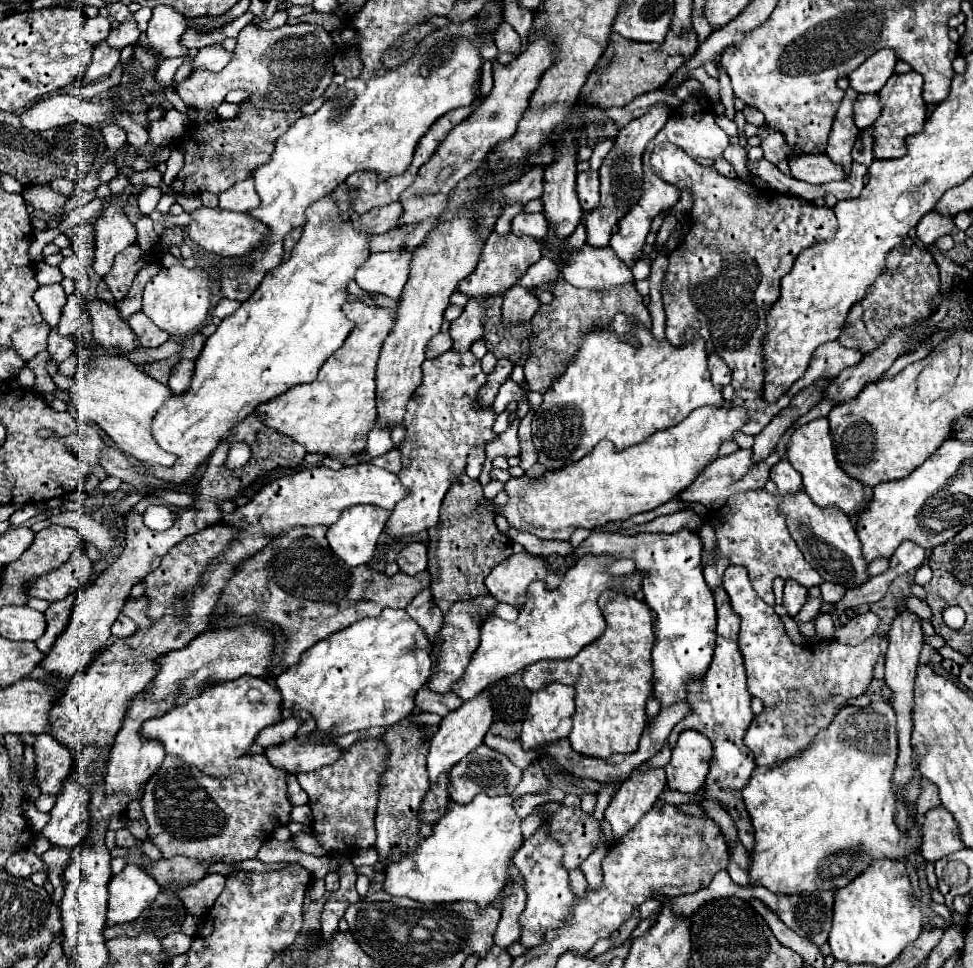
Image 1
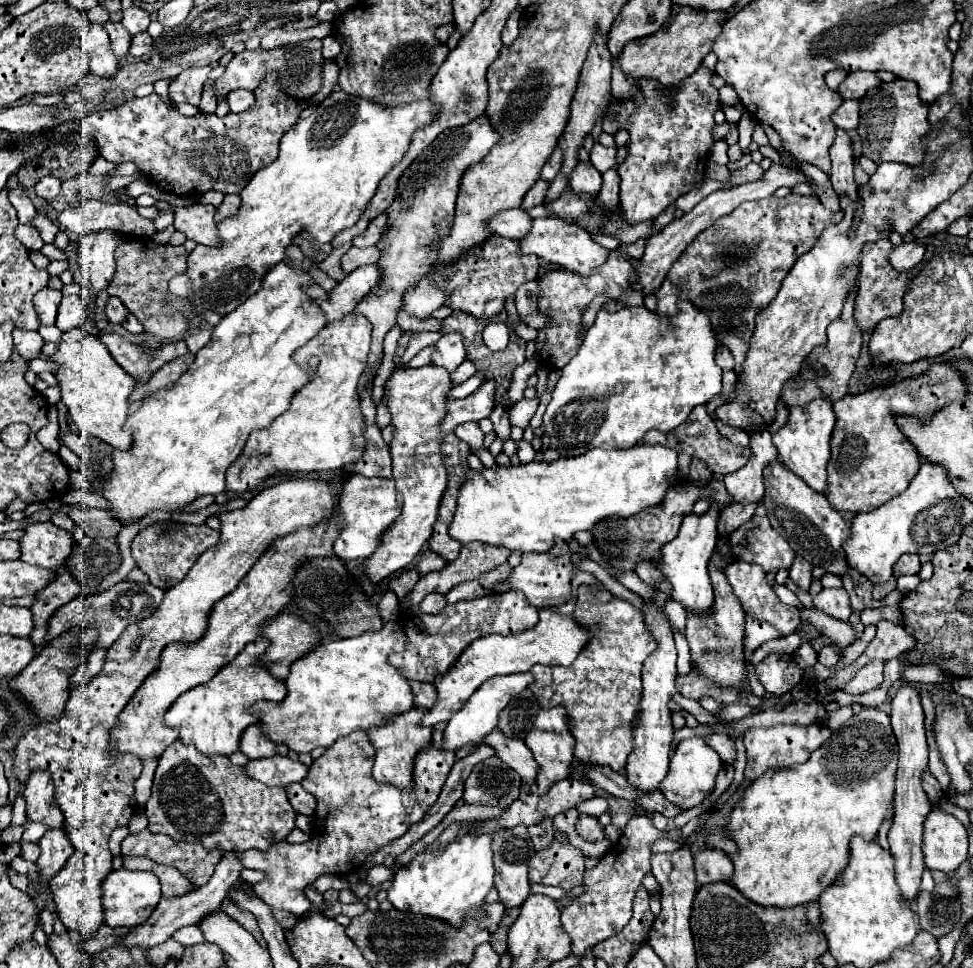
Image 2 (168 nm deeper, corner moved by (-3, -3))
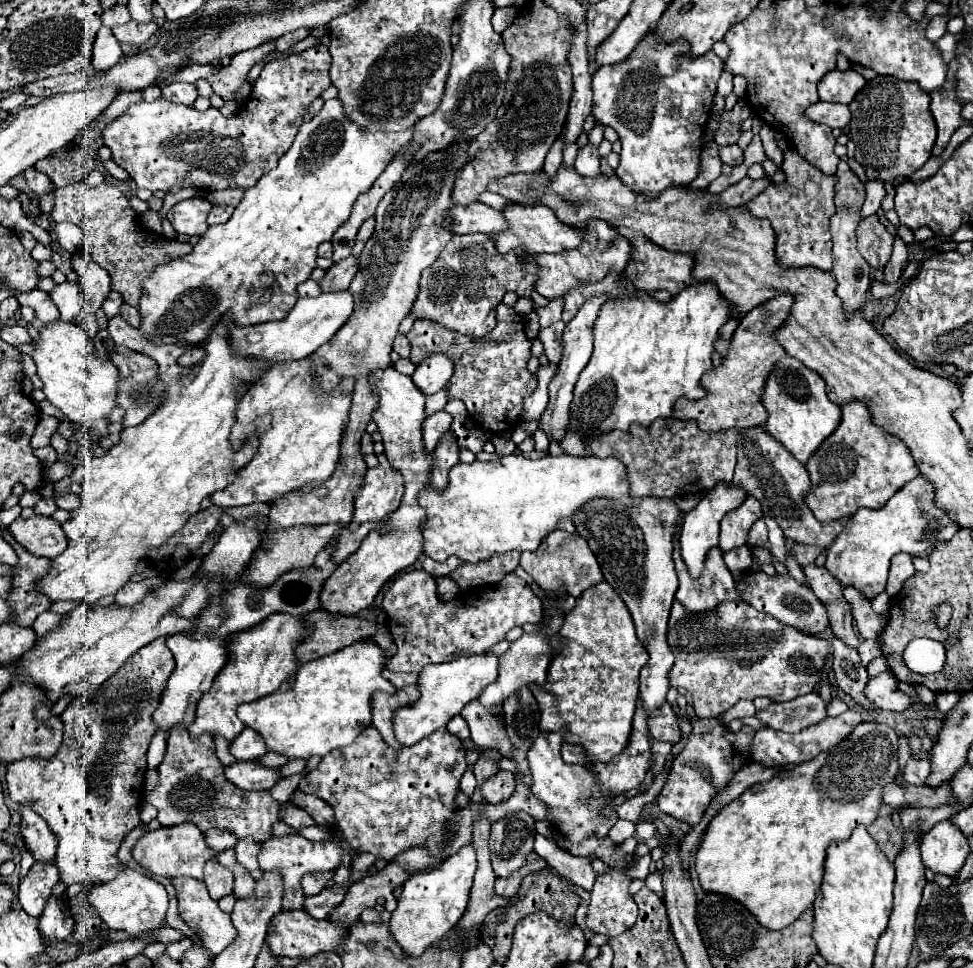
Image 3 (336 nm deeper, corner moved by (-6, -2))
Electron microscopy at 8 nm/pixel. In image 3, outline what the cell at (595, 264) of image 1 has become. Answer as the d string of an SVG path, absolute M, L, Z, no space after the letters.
M509 204L503 210L505 218L509 220L509 228L503 234L495 234L495 246L501 254L507 254L509 250L519 250L527 256L531 254L559 254L563 250L573 250L583 242L583 236L579 230L559 222L555 218L553 210L547 206L523 206L523 204Z

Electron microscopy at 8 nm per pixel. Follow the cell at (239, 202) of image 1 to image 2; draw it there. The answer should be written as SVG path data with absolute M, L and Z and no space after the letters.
M226 195L224 201L222 201L222 205L216 209L214 219L220 223L224 217L234 215L234 213L238 211L238 207L240 207L240 197L238 197L238 195Z

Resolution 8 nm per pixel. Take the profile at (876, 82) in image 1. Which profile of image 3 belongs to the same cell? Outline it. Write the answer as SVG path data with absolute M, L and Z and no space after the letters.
M831 70L819 82L819 98L825 102L851 104L855 94L865 86L865 82L867 80L855 70L847 70L847 72Z

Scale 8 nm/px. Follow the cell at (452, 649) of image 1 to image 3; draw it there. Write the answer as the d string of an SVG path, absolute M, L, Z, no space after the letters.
M411 570L401 576L397 576L391 584L391 588L383 596L383 608L389 614L389 630L393 634L393 640L397 644L397 654L389 658L387 670L391 672L413 672L419 674L425 666L429 664L439 664L439 662L449 662L451 658L459 656L461 652L485 652L497 642L505 640L507 632L515 626L523 624L539 624L543 618L543 606L541 600L531 592L527 582L521 578L507 574L499 584L491 586L481 586L475 588L475 592L463 594L451 602L441 602L435 594L435 578L427 574L425 570Z

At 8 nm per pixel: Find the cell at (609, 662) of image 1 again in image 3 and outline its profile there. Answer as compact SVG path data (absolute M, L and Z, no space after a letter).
M597 582L581 594L575 608L565 614L561 634L567 638L567 646L551 660L547 682L543 686L529 686L541 710L539 728L547 732L563 732L565 740L571 744L581 744L587 750L591 762L607 764L627 748L635 702L639 696L639 670L649 658L647 648L635 634L635 624L625 602L615 594L615 590L611 590L607 582Z

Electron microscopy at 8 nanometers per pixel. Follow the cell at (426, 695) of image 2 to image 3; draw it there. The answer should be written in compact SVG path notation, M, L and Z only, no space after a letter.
M385 670L385 678L389 678L389 682L399 690L405 686L417 686L417 674L405 674L405 672L389 672Z

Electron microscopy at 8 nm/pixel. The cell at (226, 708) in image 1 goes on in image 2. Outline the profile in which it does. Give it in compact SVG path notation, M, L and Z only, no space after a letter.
M258 637L256 641L248 643L244 651L240 651L240 655L236 655L232 663L222 667L218 675L214 675L208 683L198 685L176 699L164 719L170 727L176 727L180 731L182 743L194 743L196 749L204 755L230 755L238 751L242 731L248 725L256 723L256 719L248 715L246 709L250 709L252 703L260 699L282 701L286 697L284 681L272 677L260 661L260 653L264 653L266 647L268 639Z

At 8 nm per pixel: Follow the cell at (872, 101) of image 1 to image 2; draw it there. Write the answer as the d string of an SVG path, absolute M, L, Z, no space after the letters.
M844 101L834 113L832 113L832 123L838 127L838 129L844 129L844 131L850 131L856 127L858 123L858 101Z

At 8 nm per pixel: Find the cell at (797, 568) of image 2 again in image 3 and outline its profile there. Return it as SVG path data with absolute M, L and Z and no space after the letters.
M793 544L791 548L791 554L795 556L797 564L803 568L803 566L809 566L815 562L815 558L821 554L823 550L817 548L817 546L805 546L805 544Z

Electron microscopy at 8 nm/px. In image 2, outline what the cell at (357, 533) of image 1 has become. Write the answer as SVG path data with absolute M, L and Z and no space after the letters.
M352 475L340 493L340 521L346 523L344 531L334 543L334 553L340 559L366 559L380 543L380 535L398 519L400 503L396 499L394 479Z

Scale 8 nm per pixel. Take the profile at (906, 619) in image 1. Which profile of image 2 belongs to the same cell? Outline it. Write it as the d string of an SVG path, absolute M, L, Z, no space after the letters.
M910 685L898 689L896 697L892 699L890 717L892 717L894 735L898 739L900 761L898 761L898 773L896 773L894 825L888 833L888 843L890 843L890 853L896 861L896 883L900 887L900 897L904 897L908 905L912 905L912 901L920 891L920 879L924 873L922 823L926 821L926 815L932 811L932 803L928 801L928 795L924 795L924 789L920 787L920 775L924 767L928 767L928 743L926 743L926 731L924 731L924 711L916 689L912 689Z

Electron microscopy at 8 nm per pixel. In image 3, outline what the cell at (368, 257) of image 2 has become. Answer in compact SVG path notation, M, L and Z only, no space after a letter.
M353 254L347 256L345 260L333 264L333 266L327 270L325 278L319 282L319 284L321 284L321 290L323 290L323 292L347 290L349 284L351 284L351 280L355 278L357 270L359 270L359 258L353 256Z

